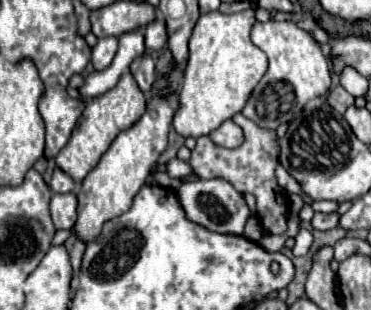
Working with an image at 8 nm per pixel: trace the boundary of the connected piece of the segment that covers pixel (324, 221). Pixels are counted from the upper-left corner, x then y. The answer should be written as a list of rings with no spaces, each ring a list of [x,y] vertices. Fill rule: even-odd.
[[[334,211],[334,213],[314,213],[312,225],[314,225],[314,229],[326,231],[326,229],[338,227],[338,219],[340,219],[340,213],[338,211]]]

